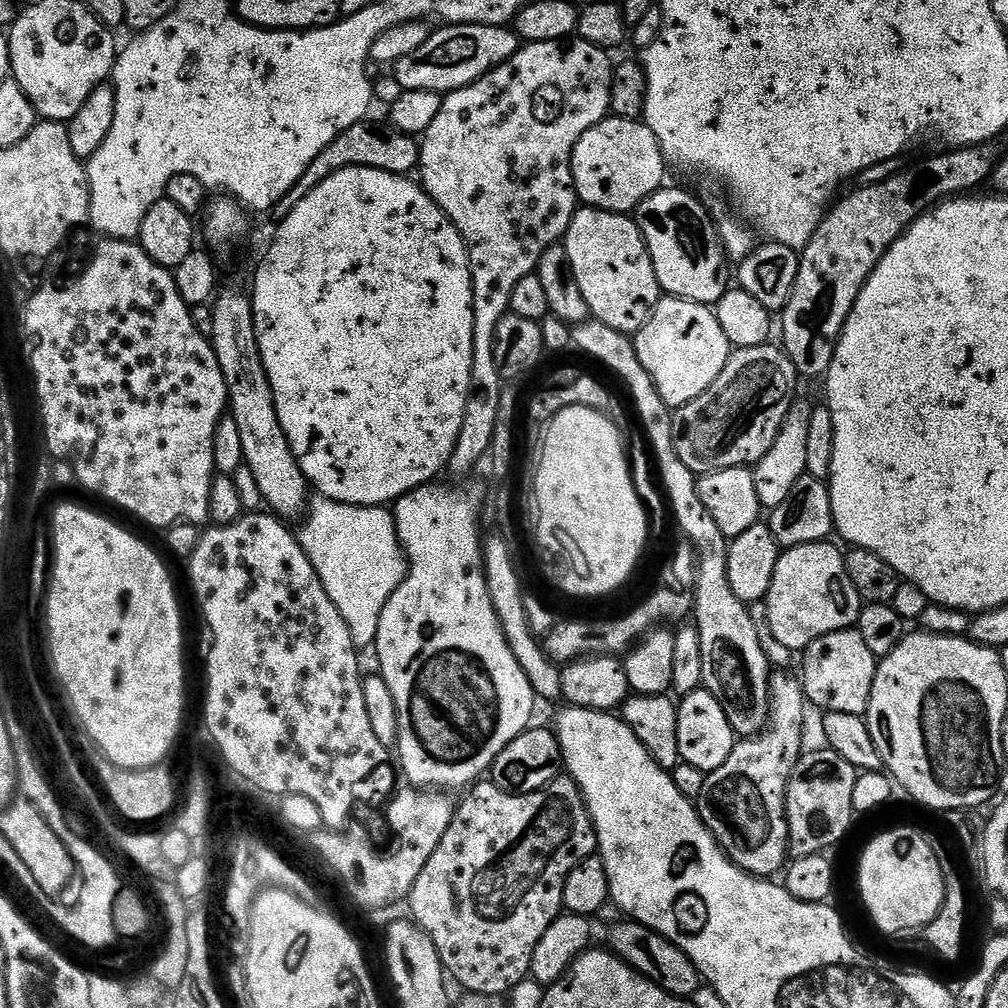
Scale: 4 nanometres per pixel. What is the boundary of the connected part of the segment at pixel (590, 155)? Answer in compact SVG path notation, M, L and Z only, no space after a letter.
M612 116L598 121L593 128L586 130L572 151L572 181L576 187L576 199L581 205L601 208L603 212L635 213L637 206L650 194L654 194L665 183L664 168L666 161L664 151L649 130L647 123L640 120L624 120Z

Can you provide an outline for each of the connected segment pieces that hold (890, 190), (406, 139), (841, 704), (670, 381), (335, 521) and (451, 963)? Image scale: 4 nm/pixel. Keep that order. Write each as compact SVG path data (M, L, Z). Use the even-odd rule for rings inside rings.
M983 147L958 148L944 150L941 156L932 156L913 168L901 167L900 171L876 185L857 187L857 192L849 194L845 200L837 199L827 209L826 215L816 227L816 233L800 252L798 278L794 282L794 290L788 299L788 305L782 310L778 320L778 336L781 336L782 347L790 358L797 377L820 376L827 373L830 362L836 353L836 341L844 332L844 324L858 302L858 294L864 283L878 266L880 259L888 253L888 247L909 228L919 216L932 211L937 204L971 193L980 183L991 177L994 167L994 156Z
M368 123L355 124L350 126L350 130L338 134L338 138L334 138L334 142L330 142L330 146L326 146L326 150L322 150L322 154L318 154L318 158L314 158L310 166L306 166L306 174L302 174L302 178L298 178L298 182L294 182L294 186L290 186L290 190L286 190L286 194L282 194L278 202L274 202L270 213L273 221L285 220L290 210L294 210L294 206L298 206L298 202L302 202L302 198L306 198L306 194L314 190L314 186L326 182L330 174L343 168L373 168L392 172L395 176L408 176L417 171L420 163L420 144L413 137L391 126L379 128L376 124Z
M855 628L838 630L818 638L802 653L804 672L802 683L807 703L821 708L821 713L837 712L864 716L868 711L870 690L874 686L878 658L870 654L860 631Z
M665 295L656 303L650 318L635 333L634 343L638 362L646 366L646 374L654 382L658 394L675 410L694 402L722 374L728 357L734 349L722 334L715 311L709 305L693 300L680 300L676 296Z
M316 494L303 520L298 539L306 558L310 558L310 566L314 566L326 594L330 594L330 602L338 606L357 649L371 649L382 610L408 574L408 557L396 533L395 515L384 506L363 508Z
M561 774L551 780L543 792L515 796L498 790L498 786L494 786L490 782L480 782L468 794L469 796L464 801L462 799L459 801L456 816L450 822L442 842L438 842L438 850L434 850L434 854L430 854L430 862L426 862L422 874L418 874L418 882L414 882L412 892L407 896L406 904L412 907L411 919L427 934L430 942L434 942L440 960L444 963L445 973L451 979L453 976L464 987L465 993L504 998L511 993L514 986L518 986L518 982L529 979L534 950L538 946L542 934L546 934L546 930L550 930L553 922L564 912L562 890L566 886L566 878L570 874L570 870L574 870L574 866L578 866L578 862L582 862L597 851L596 832L592 829L592 819L588 817L588 808L584 805L584 796L572 777L567 774Z

